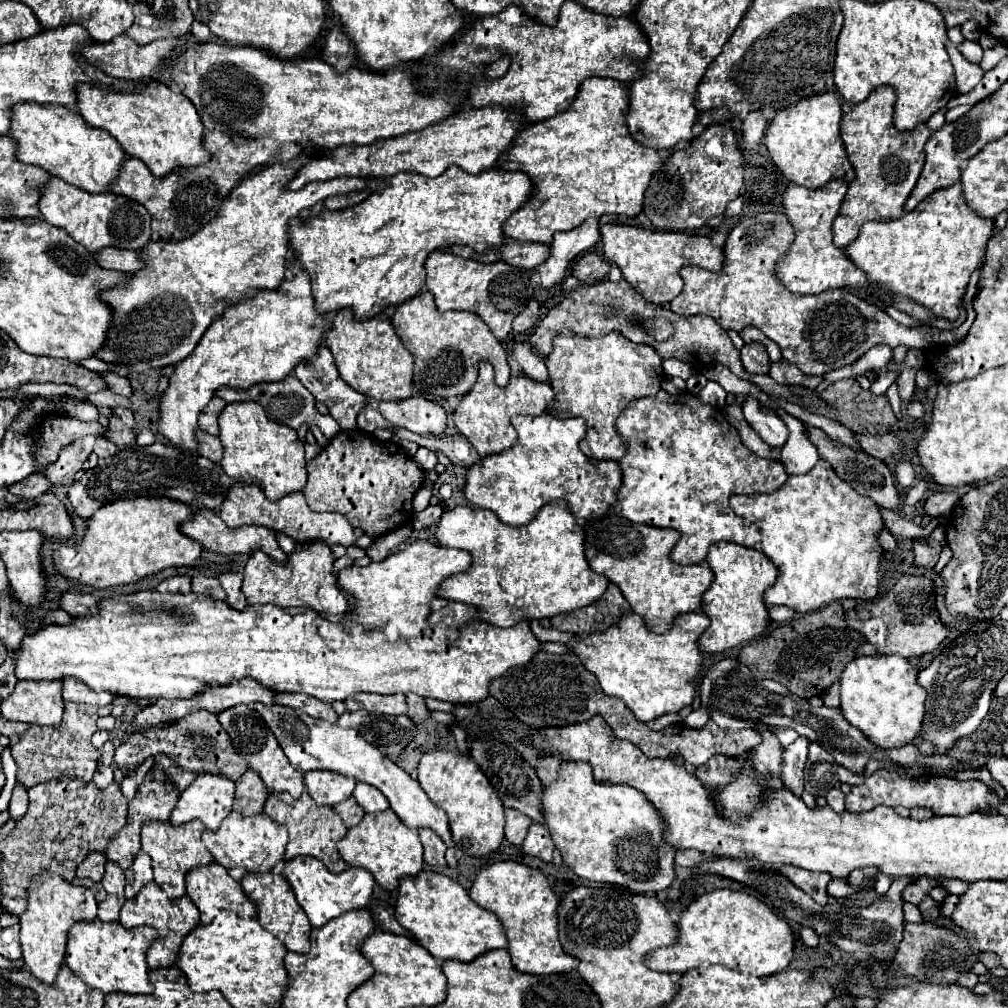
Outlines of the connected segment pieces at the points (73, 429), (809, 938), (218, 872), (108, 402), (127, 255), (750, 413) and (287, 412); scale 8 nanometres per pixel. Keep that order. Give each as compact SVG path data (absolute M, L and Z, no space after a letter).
M55 414L43 418L37 430L37 452L35 456L35 472L45 472L49 464L57 460L57 454L63 446L71 444L83 436L103 436L105 426L99 422L83 422L79 418L69 418L65 414Z
M801 927L797 933L797 938L809 948L815 948L819 945L819 936L811 928Z
M217 862L191 868L185 876L185 888L187 896L201 912L203 924L209 924L219 910L235 912L239 918L255 918L257 914L257 908L245 900L241 884Z
M101 390L101 392L95 392L93 396L89 396L87 398L89 402L93 402L97 408L111 408L111 406L129 406L129 398L125 398L125 396L117 396L117 394L113 394L111 390Z
M103 248L101 252L95 252L93 258L97 264L105 270L117 270L125 274L133 274L143 268L139 254L133 250L117 250L117 248Z
M751 396L743 402L743 416L765 444L769 444L771 448L783 448L789 430L779 416L775 416L767 408L761 408L761 404Z
M289 374L285 380L279 380L279 382L269 382L269 384L255 384L253 388L249 390L231 390L231 388L221 388L217 392L217 396L221 396L225 402L259 402L263 408L265 408L265 414L275 420L275 422L281 422L289 428L299 428L301 424L309 424L309 426L319 426L321 432L327 436L327 438L333 438L341 428L337 428L335 420L329 416L329 414L319 414L315 410L315 400L313 396L309 396L309 392L303 388L303 384L293 376Z

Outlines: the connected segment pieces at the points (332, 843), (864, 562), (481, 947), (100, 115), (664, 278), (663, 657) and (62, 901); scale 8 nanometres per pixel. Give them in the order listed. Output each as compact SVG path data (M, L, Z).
M271 792L267 806L265 806L265 814L271 820L287 826L287 830L289 830L289 844L285 850L285 858L313 856L313 858L321 860L327 866L327 870L333 874L339 874L347 868L345 860L341 860L341 856L337 852L337 842L347 834L347 828L333 808L313 804L313 798L307 792L303 792L303 796L299 800L293 800L287 792Z
M819 460L803 476L789 476L787 482L771 494L731 496L731 506L741 514L755 516L753 524L761 534L759 550L773 560L779 570L775 584L763 592L765 604L789 606L795 612L813 612L833 600L873 600L877 596L877 568L879 556L883 554L883 548L877 542L877 532L883 530L881 512L873 500L853 492L825 460Z
M419 872L415 878L401 878L395 918L439 962L467 962L489 950L505 948L505 934L501 932L501 924L497 924L497 918L491 912L477 908L477 904L469 900L465 888L437 872Z
M77 84L77 110L79 114L93 126L93 128L103 128L107 130L119 144L121 148L129 154L145 162L145 166L155 174L155 176L165 176L173 172L179 166L197 166L209 160L209 152L201 144L203 136L203 124L199 120L199 114L195 106L183 96L175 94L171 88L165 84L159 86L145 86L143 92L113 92L105 88L97 88L93 84Z
M605 224L601 226L603 256L617 264L623 278L637 290L645 300L653 304L671 302L681 292L681 276L677 272L683 266L699 266L709 272L721 268L721 248L713 246L707 236L685 234L685 232L667 232L667 230L649 230L623 224Z
M625 612L619 622L605 632L575 634L575 640L567 642L567 646L581 658L581 664L595 674L607 696L625 700L637 720L649 722L661 714L679 712L693 702L697 688L689 684L689 680L697 680L697 674L703 670L697 638L707 626L709 618L703 612L689 612L677 616L665 634L653 634L645 628L643 618Z
M41 872L33 876L27 886L27 908L19 916L21 926L21 948L27 970L45 984L53 984L55 976L65 962L65 944L67 932L73 922L91 920L97 916L97 902L89 888L75 886L53 872Z

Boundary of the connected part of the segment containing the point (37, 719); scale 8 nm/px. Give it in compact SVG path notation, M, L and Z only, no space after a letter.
M17 682L11 696L1 702L1 716L7 720L57 726L63 714L63 682Z

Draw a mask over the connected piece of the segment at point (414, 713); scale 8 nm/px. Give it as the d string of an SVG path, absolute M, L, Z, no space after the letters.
M409 693L406 695L408 704L408 716L411 716L415 720L415 724L421 724L429 718L429 710L425 706L425 700L423 698L417 698L416 694Z

